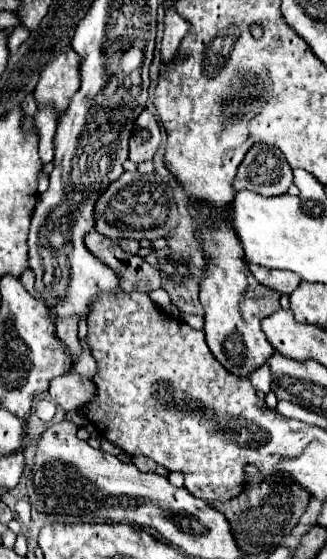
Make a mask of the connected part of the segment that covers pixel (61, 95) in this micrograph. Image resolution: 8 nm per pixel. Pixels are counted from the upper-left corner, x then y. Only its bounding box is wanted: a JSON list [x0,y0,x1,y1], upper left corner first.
[34,46,80,114]

